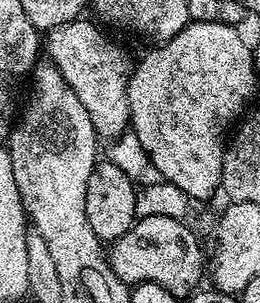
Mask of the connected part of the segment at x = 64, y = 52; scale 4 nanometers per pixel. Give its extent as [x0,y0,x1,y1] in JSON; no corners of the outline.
[43,21,135,139]

